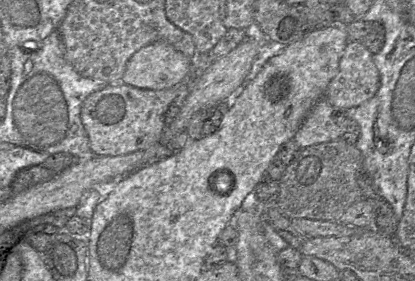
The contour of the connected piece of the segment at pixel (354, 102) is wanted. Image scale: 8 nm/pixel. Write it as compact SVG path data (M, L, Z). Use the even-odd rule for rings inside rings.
M361 41L347 43L338 73L325 92L325 98L334 108L357 107L377 93L380 74L373 55Z

